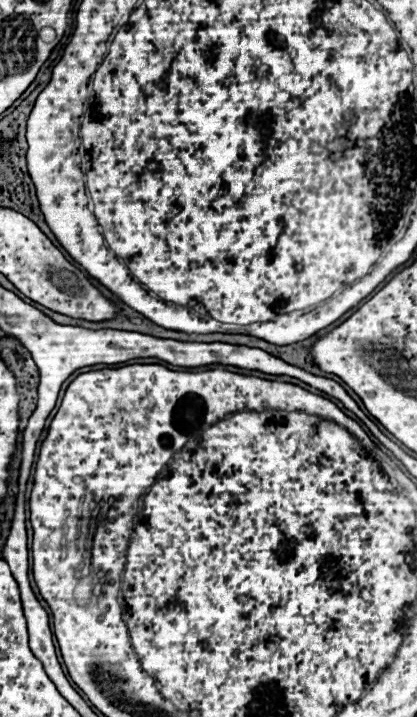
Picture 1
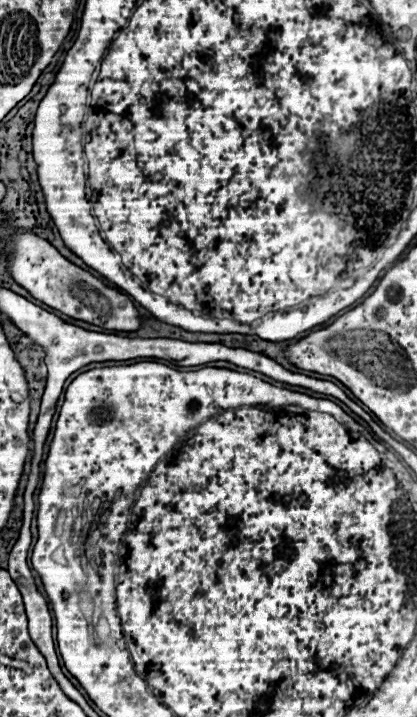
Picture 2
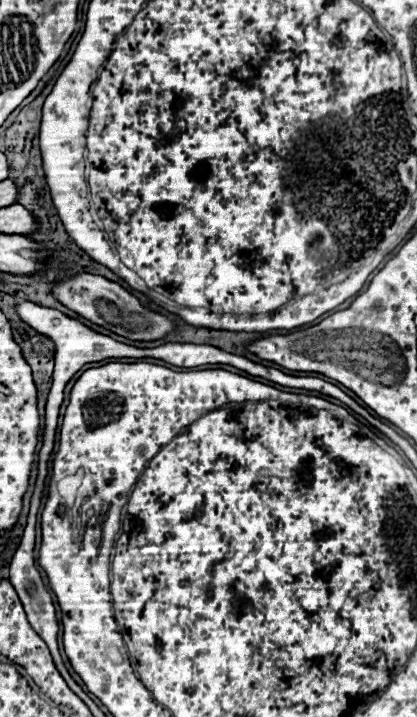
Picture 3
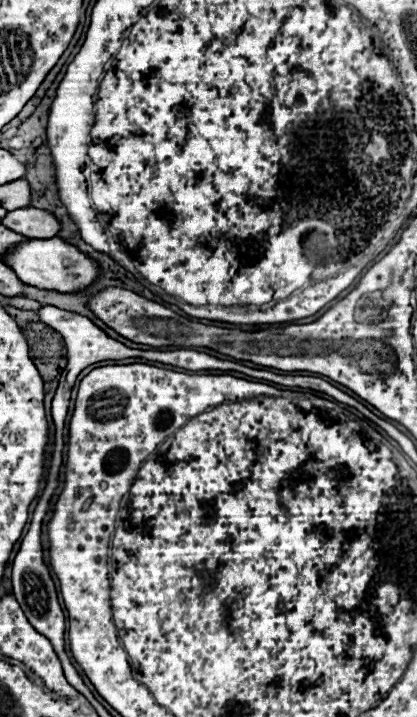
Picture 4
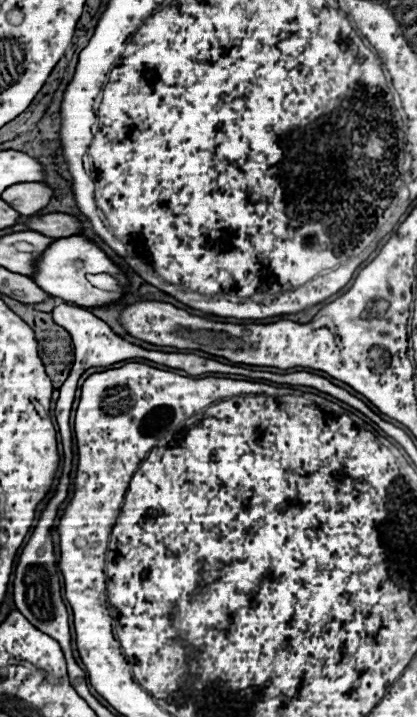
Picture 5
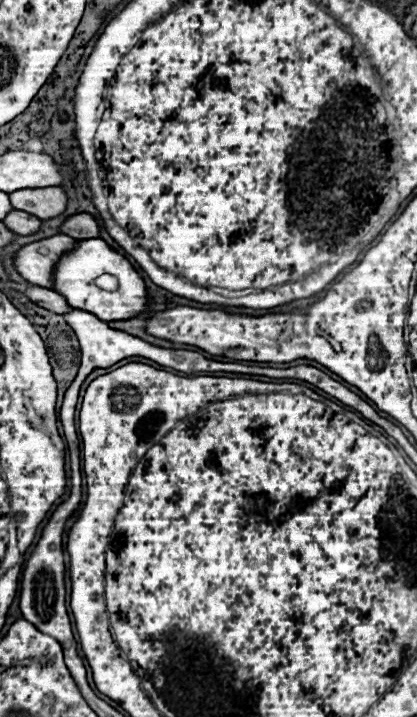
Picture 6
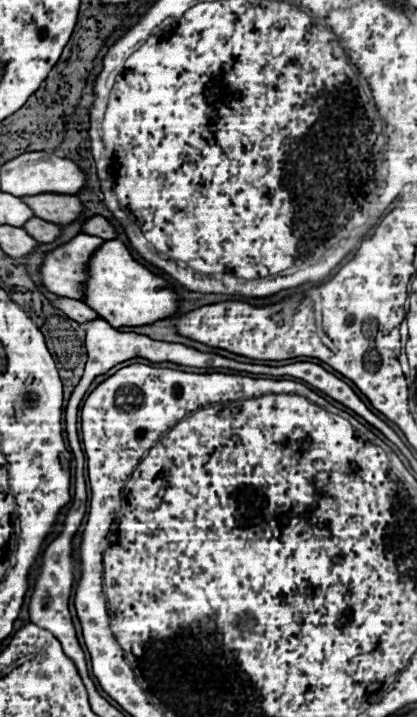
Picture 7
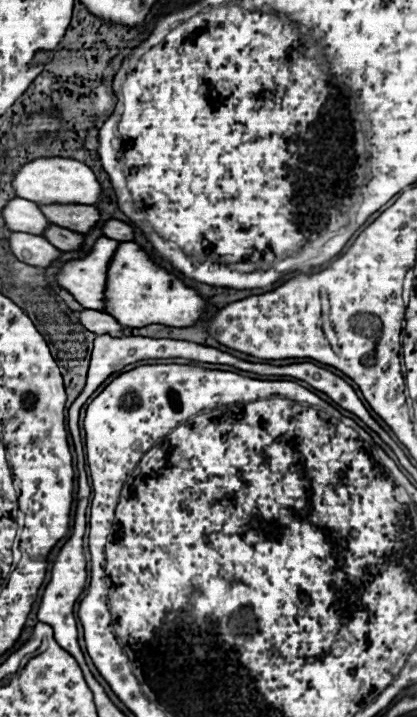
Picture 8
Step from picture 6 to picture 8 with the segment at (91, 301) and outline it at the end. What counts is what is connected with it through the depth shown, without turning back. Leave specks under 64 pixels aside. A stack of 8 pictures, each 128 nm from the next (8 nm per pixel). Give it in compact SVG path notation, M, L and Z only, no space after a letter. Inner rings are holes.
M120 242L106 274L106 290L104 290L104 312L112 314L116 322L124 328L142 328L150 324L164 326L192 326L204 314L204 298L198 296L196 290L184 286L176 276L168 270L160 268L150 254L146 254L134 242Z

